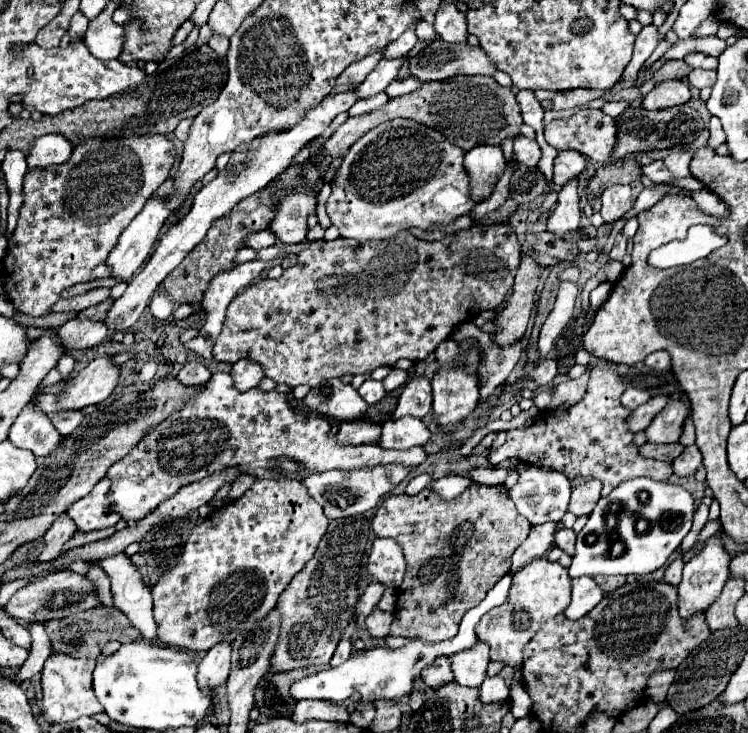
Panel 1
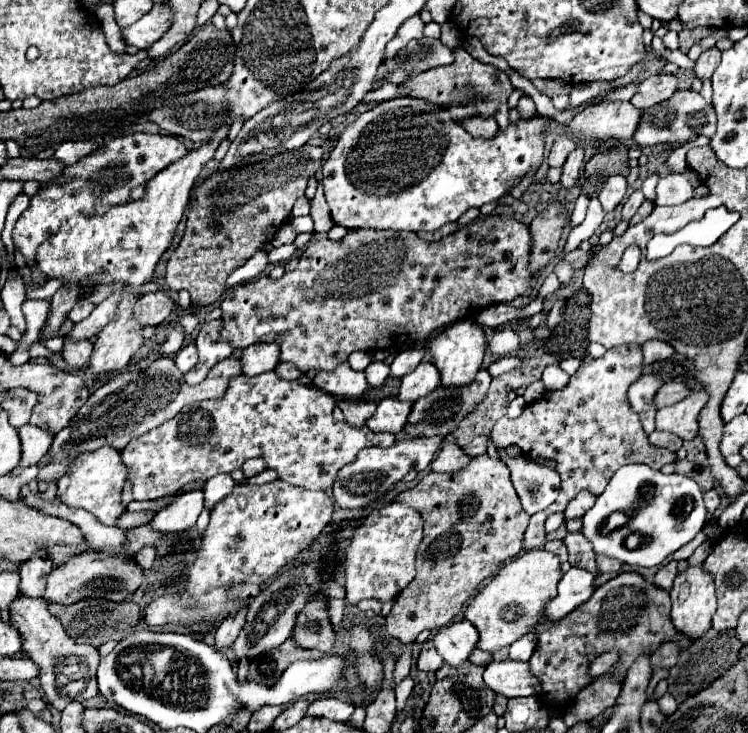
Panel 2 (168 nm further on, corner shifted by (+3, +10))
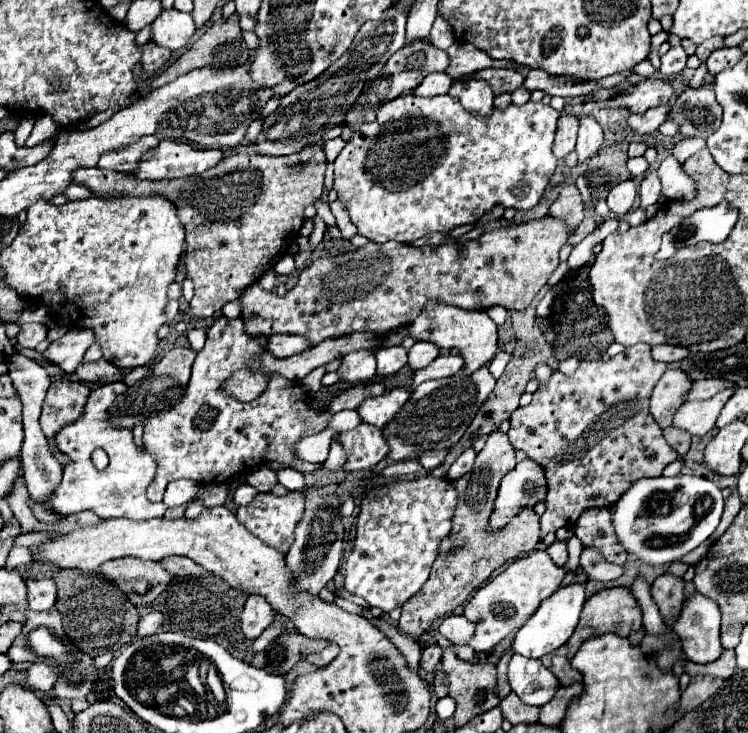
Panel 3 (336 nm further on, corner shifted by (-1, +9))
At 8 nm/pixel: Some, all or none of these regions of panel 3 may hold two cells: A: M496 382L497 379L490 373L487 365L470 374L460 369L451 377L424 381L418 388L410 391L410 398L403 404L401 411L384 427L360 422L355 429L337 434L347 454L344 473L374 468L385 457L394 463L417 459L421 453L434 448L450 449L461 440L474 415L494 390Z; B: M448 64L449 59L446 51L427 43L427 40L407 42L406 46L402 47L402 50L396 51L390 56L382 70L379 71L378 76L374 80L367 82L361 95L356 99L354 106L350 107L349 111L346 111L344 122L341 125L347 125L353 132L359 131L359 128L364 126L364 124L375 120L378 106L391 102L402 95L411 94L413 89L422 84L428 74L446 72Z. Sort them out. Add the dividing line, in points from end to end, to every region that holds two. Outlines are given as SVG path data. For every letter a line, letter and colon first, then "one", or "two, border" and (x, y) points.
A: two, border (381, 428), (380, 430), (388, 447), (387, 456)
B: one

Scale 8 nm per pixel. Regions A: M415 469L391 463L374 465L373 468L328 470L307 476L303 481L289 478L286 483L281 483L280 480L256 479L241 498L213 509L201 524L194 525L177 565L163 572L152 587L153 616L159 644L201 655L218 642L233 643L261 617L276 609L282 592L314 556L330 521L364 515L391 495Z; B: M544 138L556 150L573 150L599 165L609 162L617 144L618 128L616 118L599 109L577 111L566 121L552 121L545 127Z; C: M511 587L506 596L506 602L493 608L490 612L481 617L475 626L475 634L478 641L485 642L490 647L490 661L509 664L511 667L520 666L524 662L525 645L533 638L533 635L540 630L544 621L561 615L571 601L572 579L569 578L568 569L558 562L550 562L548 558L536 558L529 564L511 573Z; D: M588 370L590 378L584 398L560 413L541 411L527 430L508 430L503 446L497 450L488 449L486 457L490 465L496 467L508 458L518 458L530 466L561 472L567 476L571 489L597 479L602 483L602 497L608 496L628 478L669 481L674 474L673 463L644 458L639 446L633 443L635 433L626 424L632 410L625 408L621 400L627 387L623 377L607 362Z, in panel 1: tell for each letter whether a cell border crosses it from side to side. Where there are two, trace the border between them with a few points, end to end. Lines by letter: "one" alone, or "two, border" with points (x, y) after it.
A: two, border (302, 481), (308, 493), (322, 507), (329, 521)
B: one
C: one
D: one

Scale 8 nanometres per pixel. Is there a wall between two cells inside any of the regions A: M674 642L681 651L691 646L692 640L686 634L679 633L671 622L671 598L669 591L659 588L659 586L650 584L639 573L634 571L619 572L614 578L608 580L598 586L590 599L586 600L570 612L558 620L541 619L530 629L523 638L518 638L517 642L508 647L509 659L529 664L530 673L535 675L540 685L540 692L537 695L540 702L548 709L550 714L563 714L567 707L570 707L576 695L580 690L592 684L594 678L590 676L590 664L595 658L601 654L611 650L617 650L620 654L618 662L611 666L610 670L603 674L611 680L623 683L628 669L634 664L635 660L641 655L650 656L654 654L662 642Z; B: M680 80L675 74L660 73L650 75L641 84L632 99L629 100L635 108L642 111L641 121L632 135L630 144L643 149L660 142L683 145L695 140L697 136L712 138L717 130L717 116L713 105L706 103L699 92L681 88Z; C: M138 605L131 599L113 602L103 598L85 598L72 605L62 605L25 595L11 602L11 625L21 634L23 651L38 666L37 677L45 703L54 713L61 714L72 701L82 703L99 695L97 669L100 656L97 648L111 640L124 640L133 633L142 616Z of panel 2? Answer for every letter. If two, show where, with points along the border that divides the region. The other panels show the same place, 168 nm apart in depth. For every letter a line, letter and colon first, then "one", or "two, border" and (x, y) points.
A: two, border (534, 628), (535, 648), (527, 662)
B: two, border (680, 88), (668, 99), (641, 110)
C: two, border (49, 603), (47, 609), (75, 642), (86, 643), (96, 649)

